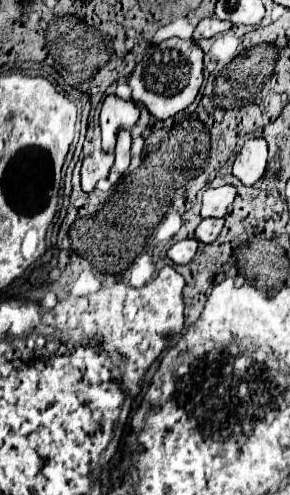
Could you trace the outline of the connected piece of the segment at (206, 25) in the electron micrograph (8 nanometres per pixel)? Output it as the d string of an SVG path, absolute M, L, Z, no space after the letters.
M208 17L208 19L202 19L194 31L194 41L200 41L200 39L208 39L208 37L214 37L216 33L222 33L222 31L228 31L232 27L232 23L228 21L220 21L216 17Z

